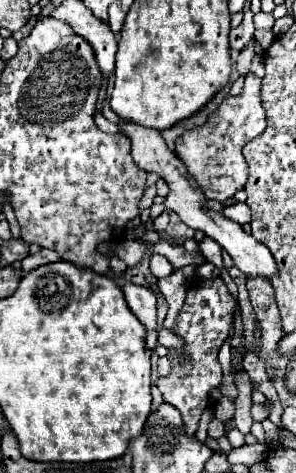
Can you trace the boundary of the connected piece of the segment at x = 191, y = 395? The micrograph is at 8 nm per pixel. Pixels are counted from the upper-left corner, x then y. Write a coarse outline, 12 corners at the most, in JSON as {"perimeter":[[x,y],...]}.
{"perimeter":[[223,278],[187,288],[157,388],[193,438],[221,386],[217,354],[237,298]]}

